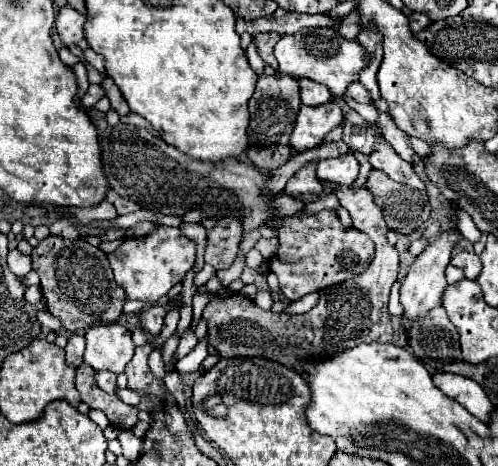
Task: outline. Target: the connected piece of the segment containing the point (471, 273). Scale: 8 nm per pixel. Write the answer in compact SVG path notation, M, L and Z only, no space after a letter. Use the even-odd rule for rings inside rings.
M462 250L462 252L458 252L456 256L452 256L452 264L458 266L458 268L462 268L462 270L464 270L464 276L466 276L468 280L476 280L478 272L482 270L482 264L480 264L478 254L472 254L472 252L468 252L468 250Z

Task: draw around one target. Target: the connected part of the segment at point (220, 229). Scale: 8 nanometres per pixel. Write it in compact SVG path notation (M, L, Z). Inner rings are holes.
M238 218L218 220L216 226L208 230L208 244L204 252L206 264L214 266L216 270L230 268L238 254L240 238L242 238L242 224Z

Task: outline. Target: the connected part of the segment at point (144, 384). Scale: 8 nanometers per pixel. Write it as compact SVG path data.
M150 344L136 346L134 358L128 362L128 366L124 370L124 374L128 376L128 388L134 388L138 392L150 392L150 394L154 394L154 396L158 396L158 398L164 400L166 386L150 374L150 368L146 364L150 352L152 352Z

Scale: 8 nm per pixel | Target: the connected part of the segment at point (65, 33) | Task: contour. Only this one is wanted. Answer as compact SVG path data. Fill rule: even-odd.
M72 6L60 8L56 16L56 30L64 44L78 44L84 38L84 16L78 14Z

